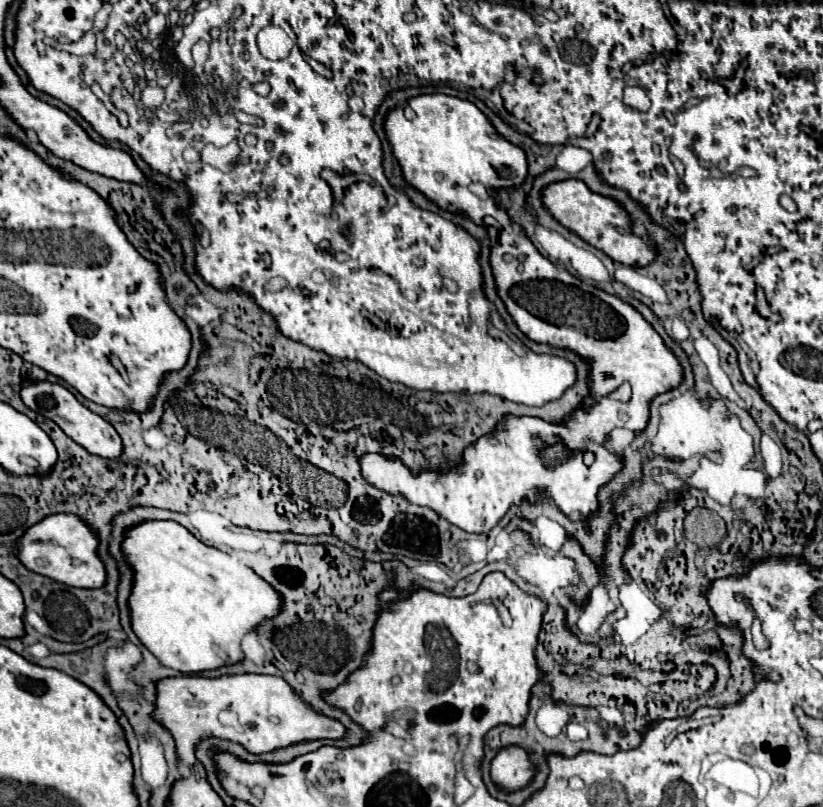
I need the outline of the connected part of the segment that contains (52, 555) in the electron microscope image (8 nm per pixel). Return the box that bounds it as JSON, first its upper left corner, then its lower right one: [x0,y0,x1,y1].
[16,515,106,589]

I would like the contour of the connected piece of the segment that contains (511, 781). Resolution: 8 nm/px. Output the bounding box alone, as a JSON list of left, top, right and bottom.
[492,747,534,791]

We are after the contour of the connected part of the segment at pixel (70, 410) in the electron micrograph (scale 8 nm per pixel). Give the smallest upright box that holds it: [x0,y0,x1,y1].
[20,381,122,459]

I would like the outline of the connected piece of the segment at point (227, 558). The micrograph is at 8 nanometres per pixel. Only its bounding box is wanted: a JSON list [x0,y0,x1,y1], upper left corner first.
[122,521,280,673]

